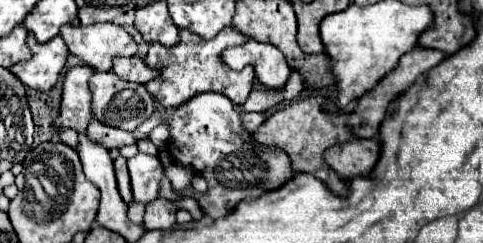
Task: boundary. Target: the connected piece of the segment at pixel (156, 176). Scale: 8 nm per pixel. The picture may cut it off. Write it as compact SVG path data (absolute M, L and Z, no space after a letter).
M139 152L137 156L129 158L129 174L135 202L147 206L155 198L159 198L161 178L165 176L165 172L157 156L147 156Z

